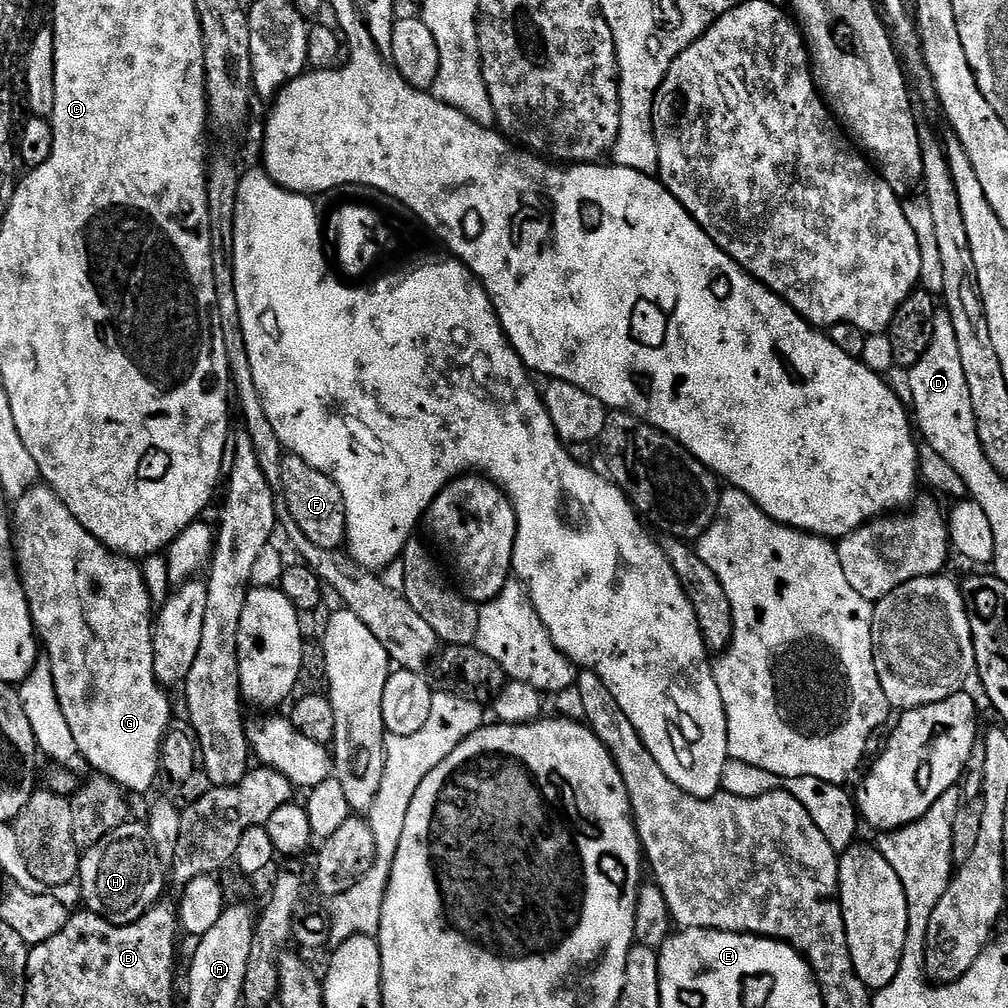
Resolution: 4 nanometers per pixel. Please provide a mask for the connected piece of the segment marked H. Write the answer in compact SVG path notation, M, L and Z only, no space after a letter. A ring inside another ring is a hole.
M125 822L119 834L92 845L83 853L78 873L78 885L84 895L83 907L105 918L139 920L164 892L166 864L160 858L156 843L150 838L147 827L131 828Z

